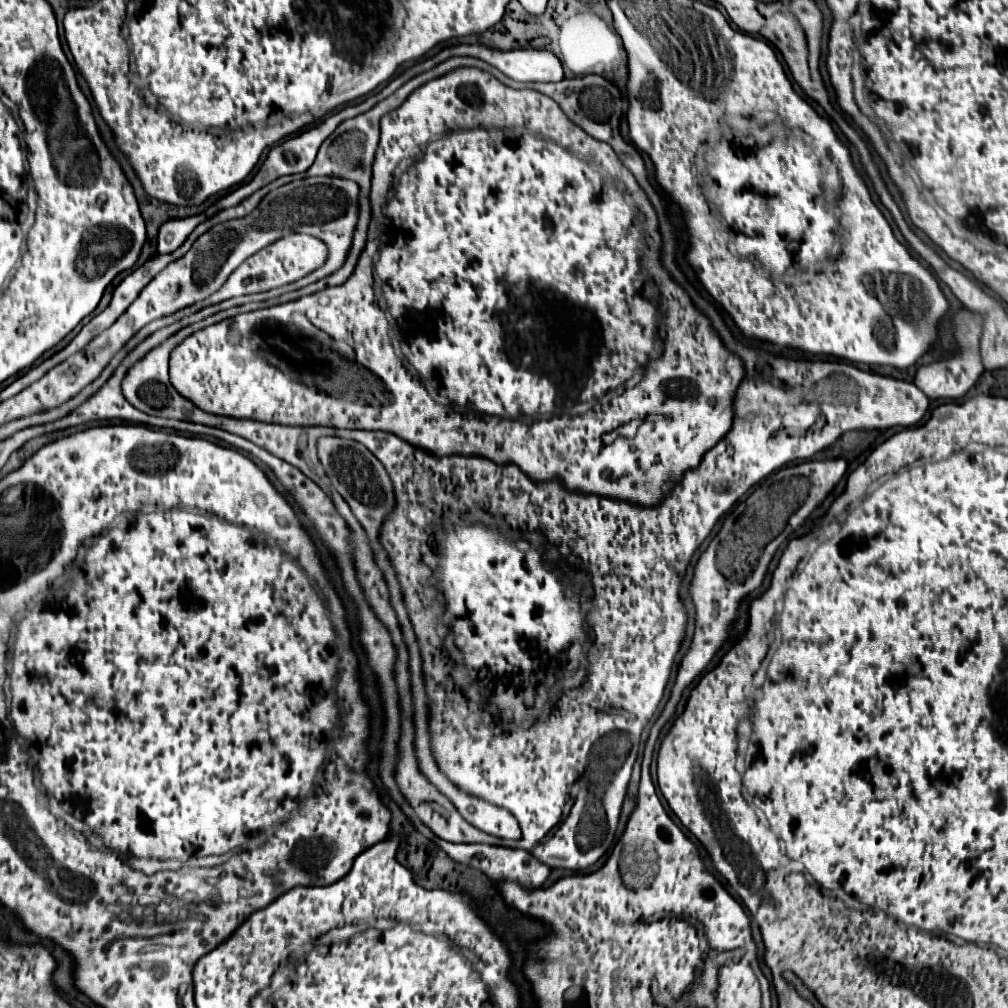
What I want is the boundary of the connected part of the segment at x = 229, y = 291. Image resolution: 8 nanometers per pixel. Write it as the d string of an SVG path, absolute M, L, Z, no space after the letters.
M307 234L283 236L277 242L273 242L271 246L267 246L267 248L255 252L253 256L249 256L235 272L231 272L231 280L227 280L227 284L223 284L223 288L219 288L219 292L215 292L213 304L223 302L223 300L233 298L233 296L265 292L265 290L279 288L283 284L295 282L295 280L303 278L311 268L317 268L321 262L325 262L325 258L327 258L327 248L321 240L317 240L313 236L307 236Z

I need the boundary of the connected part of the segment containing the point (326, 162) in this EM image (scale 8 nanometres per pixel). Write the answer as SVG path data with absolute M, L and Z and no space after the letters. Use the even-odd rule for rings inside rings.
M455 56L455 58L449 58L441 64L437 64L435 68L411 78L407 84L403 84L395 94L391 94L387 100L381 100L377 106L373 106L371 110L355 116L355 118L349 118L345 122L341 122L337 126L337 130L321 144L319 148L319 154L313 162L313 166L303 174L303 176L339 176L339 178L347 178L347 180L355 180L359 186L361 186L361 192L369 192L371 188L371 166L373 166L373 160L375 160L375 150L377 150L377 142L379 142L379 118L395 108L401 106L401 102L419 86L423 86L425 82L433 80L433 78L439 78L443 74L447 74L449 70L453 68L461 68L463 66L463 56Z

